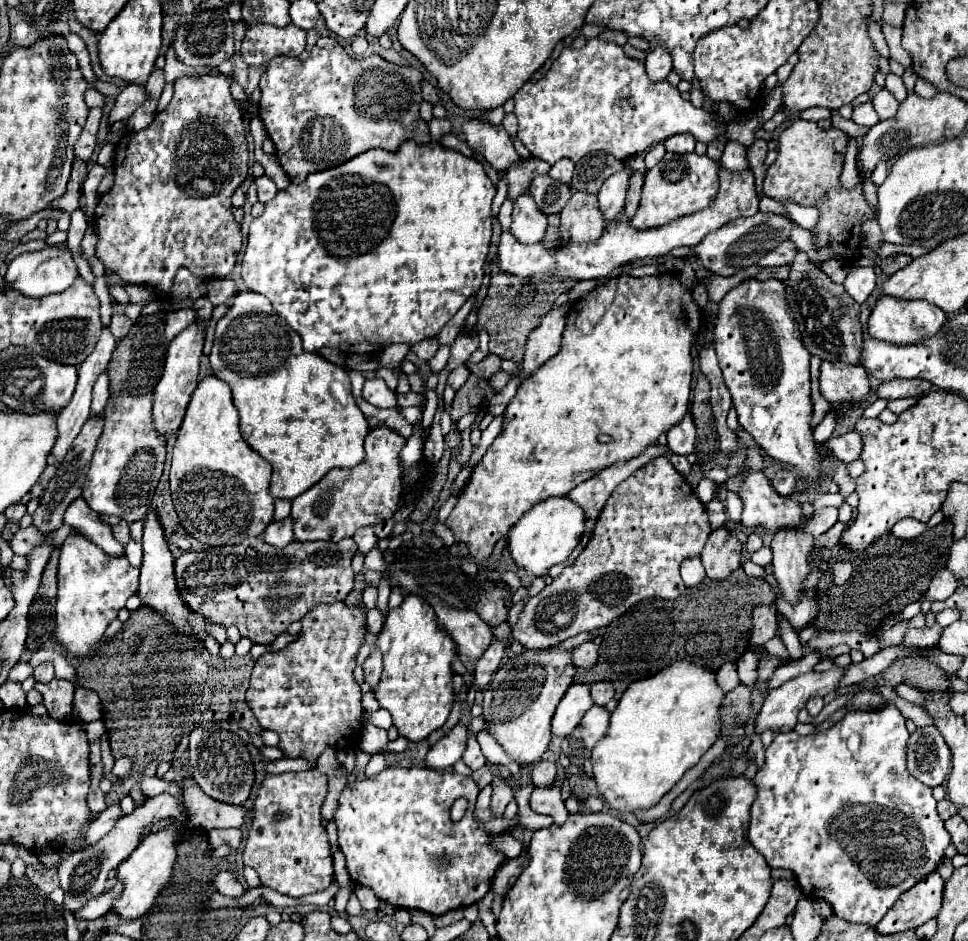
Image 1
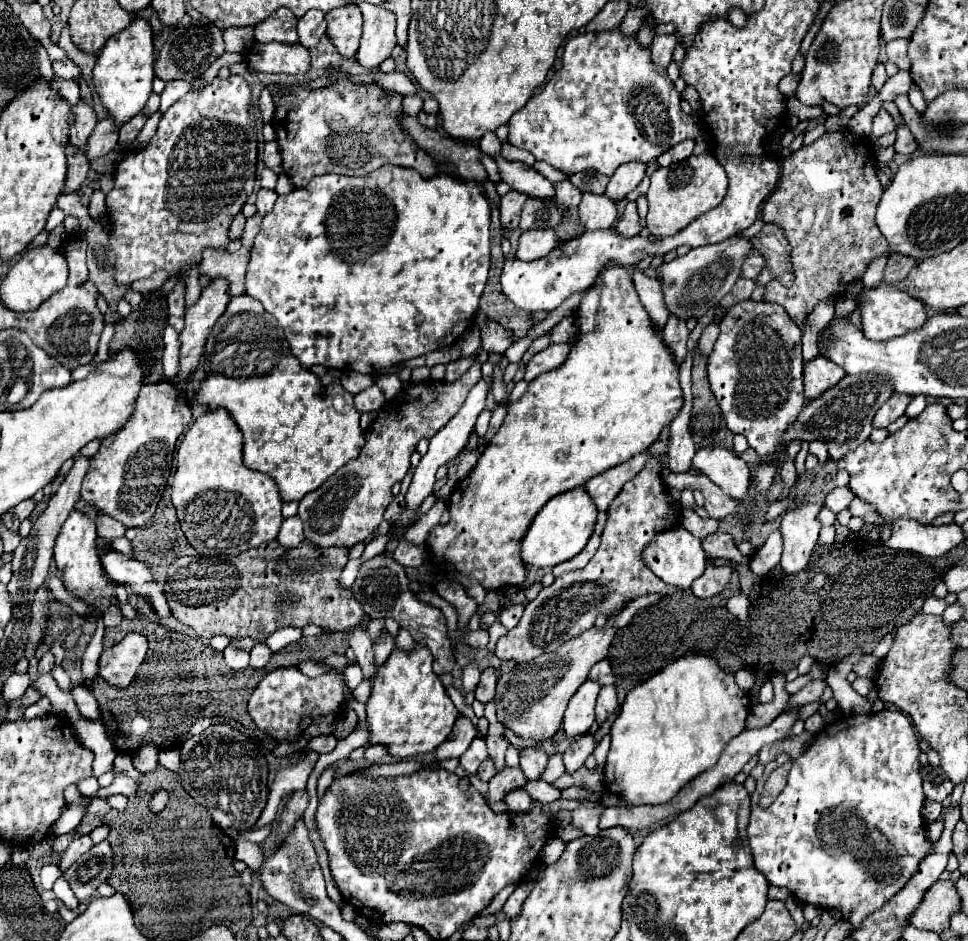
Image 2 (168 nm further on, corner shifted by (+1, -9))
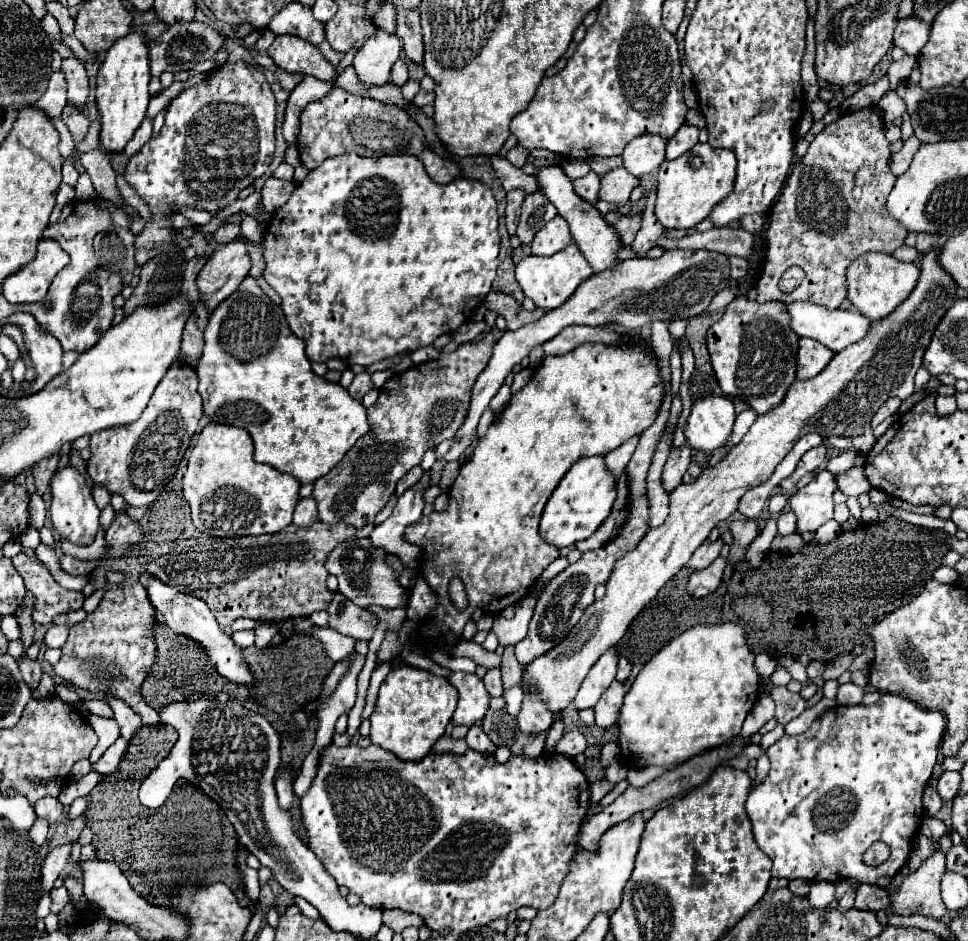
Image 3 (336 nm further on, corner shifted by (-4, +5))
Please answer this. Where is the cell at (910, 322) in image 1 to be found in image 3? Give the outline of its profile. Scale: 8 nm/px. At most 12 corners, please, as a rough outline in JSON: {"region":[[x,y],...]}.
{"region":[[867,252],[847,270],[847,298],[869,320],[907,300],[915,264]]}

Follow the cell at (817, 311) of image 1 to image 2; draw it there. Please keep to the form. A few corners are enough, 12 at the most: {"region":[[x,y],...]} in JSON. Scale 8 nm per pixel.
{"region":[[772,224],[750,242],[766,260],[756,284],[792,286],[784,232]]}

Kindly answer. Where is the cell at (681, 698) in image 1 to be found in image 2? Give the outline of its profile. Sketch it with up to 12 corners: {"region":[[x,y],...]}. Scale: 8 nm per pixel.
{"region":[[686,654],[632,688],[608,792],[666,804],[744,730],[750,698]]}

